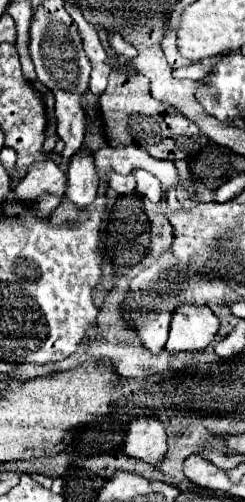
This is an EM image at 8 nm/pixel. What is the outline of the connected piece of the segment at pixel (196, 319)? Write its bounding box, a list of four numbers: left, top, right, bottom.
[168,306,220,352]

